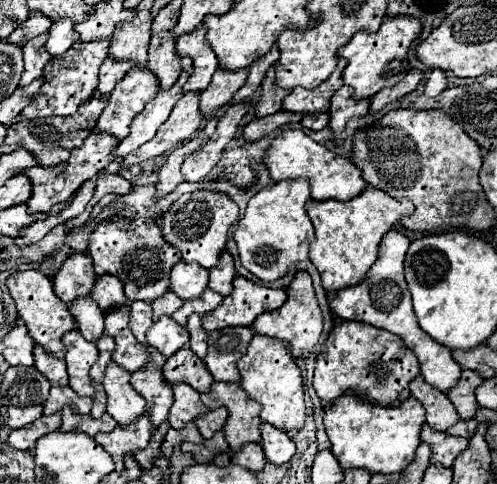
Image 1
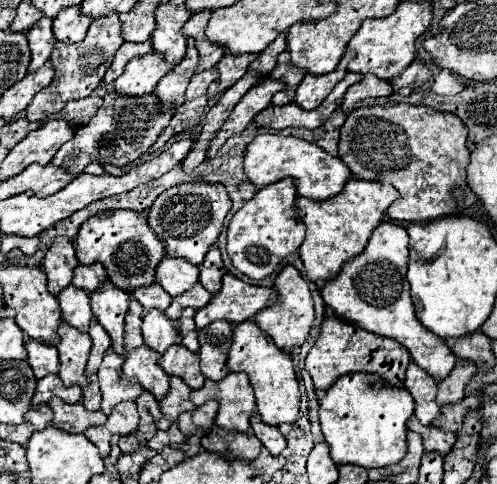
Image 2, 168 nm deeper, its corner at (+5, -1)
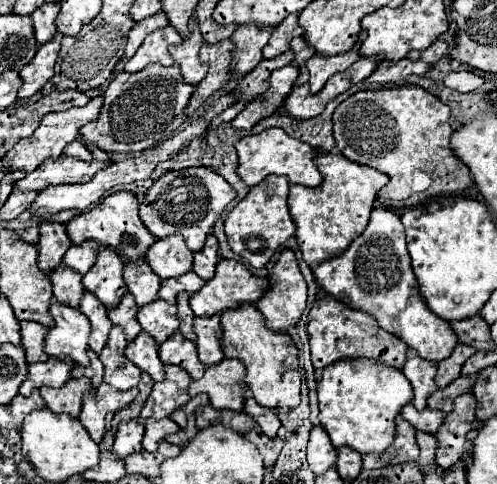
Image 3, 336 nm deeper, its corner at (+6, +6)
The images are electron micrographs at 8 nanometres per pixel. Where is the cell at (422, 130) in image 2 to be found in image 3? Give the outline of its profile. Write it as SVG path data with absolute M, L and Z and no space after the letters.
M400 85L400 87L390 87L390 89L366 89L366 91L358 91L354 95L350 95L348 99L344 99L334 115L334 139L336 139L336 147L340 149L340 153L344 157L348 157L350 161L356 161L360 165L370 165L382 173L386 173L390 179L408 179L410 181L410 189L412 195L408 199L380 199L380 203L384 207L390 209L406 209L406 207L416 207L422 201L428 201L432 197L438 195L456 195L462 193L464 189L468 189L472 185L472 177L470 177L470 169L452 155L448 143L450 143L450 135L452 135L452 127L448 123L450 119L450 109L434 95L430 95L426 89L418 87L418 85Z

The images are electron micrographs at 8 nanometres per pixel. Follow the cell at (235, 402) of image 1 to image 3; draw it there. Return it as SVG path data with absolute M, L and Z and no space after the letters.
M222 359L218 365L206 367L202 379L192 381L188 385L188 395L196 397L198 393L206 393L210 397L210 405L216 409L244 409L244 391L246 385L246 367L238 359Z

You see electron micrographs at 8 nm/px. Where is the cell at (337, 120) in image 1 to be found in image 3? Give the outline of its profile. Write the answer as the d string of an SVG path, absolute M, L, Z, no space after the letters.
M402 59L394 65L386 65L386 61L382 61L378 65L378 69L368 77L368 81L378 83L378 85L390 85L390 83L404 81L406 75L424 75L428 69L432 69L432 65L428 65L424 61Z

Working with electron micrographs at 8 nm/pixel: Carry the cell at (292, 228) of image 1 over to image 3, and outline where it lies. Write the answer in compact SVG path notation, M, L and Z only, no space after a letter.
M268 175L262 183L254 185L248 195L238 201L238 205L226 215L224 229L228 237L230 249L244 257L252 267L264 267L274 253L280 249L280 245L290 239L296 231L296 225L288 213L288 179L280 175Z

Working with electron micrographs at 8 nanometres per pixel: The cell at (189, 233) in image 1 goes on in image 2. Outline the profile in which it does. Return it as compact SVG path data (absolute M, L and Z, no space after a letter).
M179 184L165 190L151 206L147 222L155 230L157 238L165 244L165 252L175 258L185 258L191 264L201 266L209 248L215 246L227 212L231 210L231 198L225 192L223 184Z

